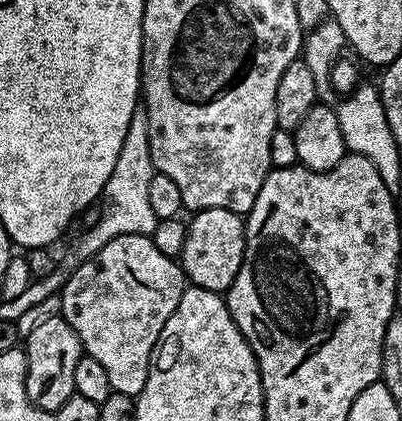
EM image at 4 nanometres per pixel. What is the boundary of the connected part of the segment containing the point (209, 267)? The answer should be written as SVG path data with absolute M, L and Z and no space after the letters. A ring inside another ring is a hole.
M226 208L201 209L192 217L186 226L183 251L179 258L186 280L213 293L228 292L245 258L244 218L242 214L227 211Z

